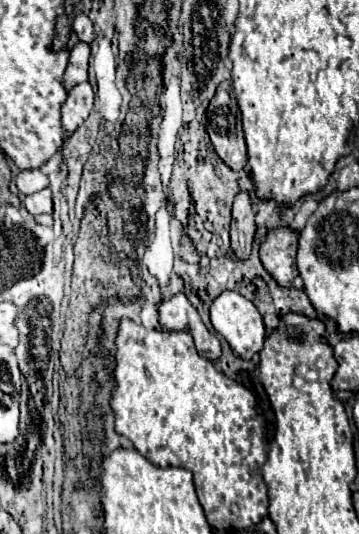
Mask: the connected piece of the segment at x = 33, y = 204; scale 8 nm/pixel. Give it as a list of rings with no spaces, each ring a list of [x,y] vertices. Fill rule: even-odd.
[[[42,189],[42,191],[34,193],[34,195],[28,195],[26,201],[24,201],[24,207],[32,215],[52,213],[52,191],[50,189]]]

